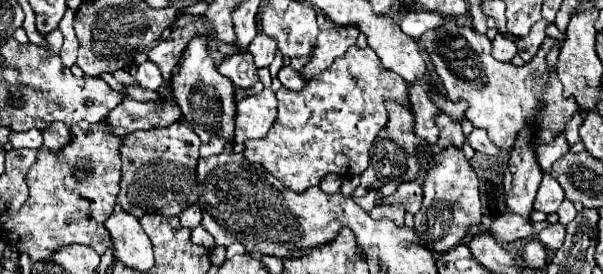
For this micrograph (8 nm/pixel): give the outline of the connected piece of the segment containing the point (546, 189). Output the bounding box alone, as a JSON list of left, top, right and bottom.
[535,174,565,214]

